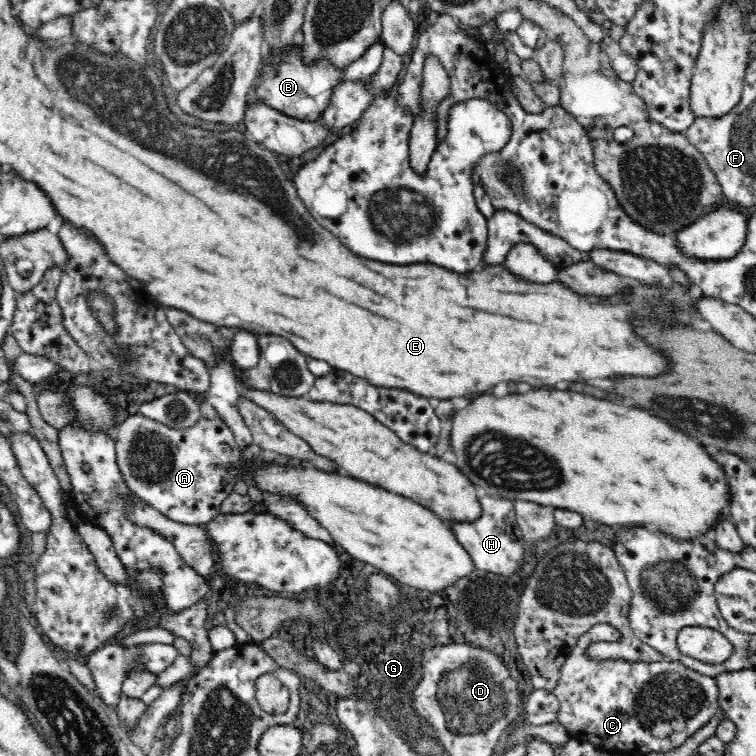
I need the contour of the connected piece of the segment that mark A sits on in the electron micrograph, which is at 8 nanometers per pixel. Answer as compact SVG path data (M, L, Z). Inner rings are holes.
M135 414L113 433L116 463L128 490L174 522L206 524L220 514L220 502L240 480L242 448L220 418L201 419L190 428L170 428Z

